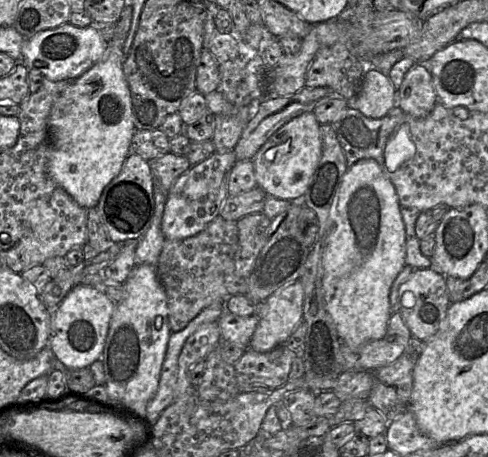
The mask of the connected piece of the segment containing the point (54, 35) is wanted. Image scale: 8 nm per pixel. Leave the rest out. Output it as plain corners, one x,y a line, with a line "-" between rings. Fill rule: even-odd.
70,22
26,38
22,45
22,61
27,68
39,70
52,81
74,80
85,73
105,55
108,42
93,26
77,27

